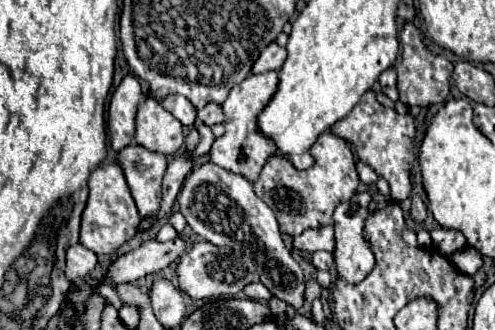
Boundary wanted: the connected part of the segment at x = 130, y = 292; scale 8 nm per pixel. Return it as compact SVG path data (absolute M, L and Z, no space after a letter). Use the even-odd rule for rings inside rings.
M119 284L117 286L117 294L119 294L121 302L125 302L125 304L135 304L135 306L143 306L143 308L149 304L149 296L143 294L133 284Z

